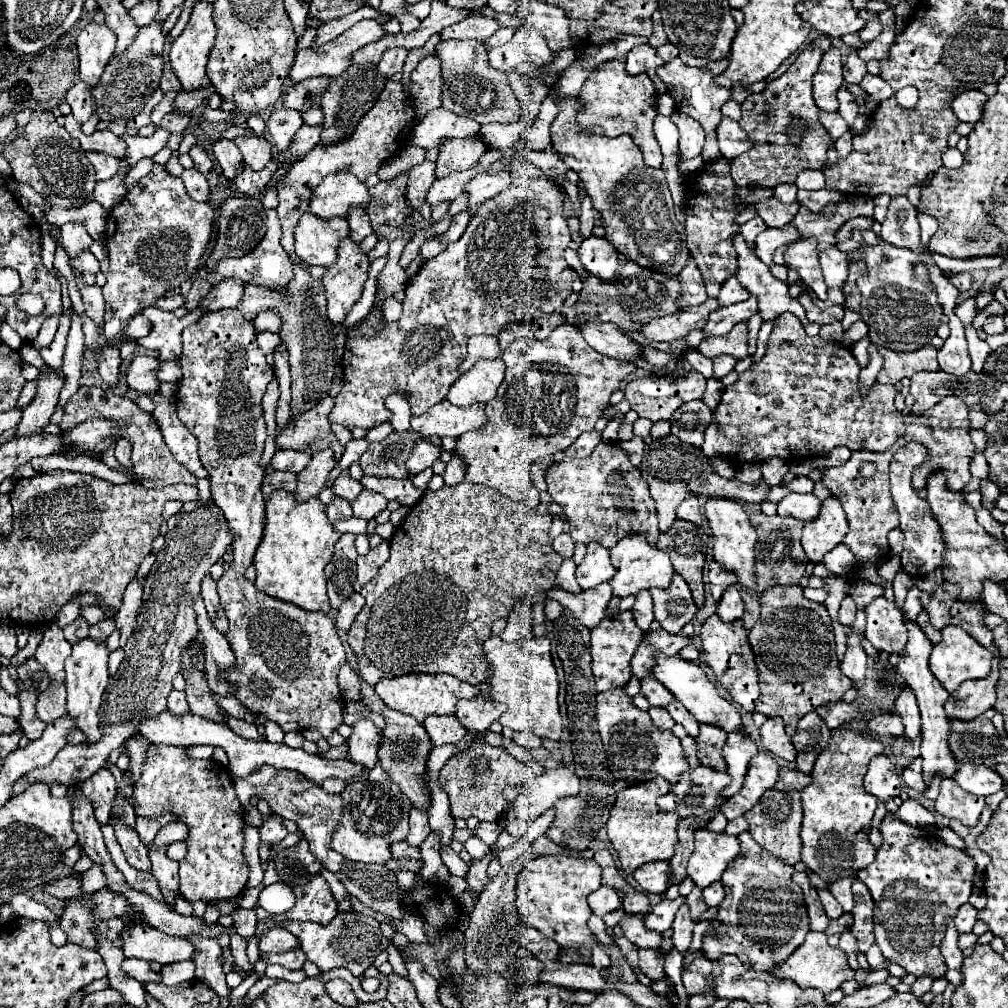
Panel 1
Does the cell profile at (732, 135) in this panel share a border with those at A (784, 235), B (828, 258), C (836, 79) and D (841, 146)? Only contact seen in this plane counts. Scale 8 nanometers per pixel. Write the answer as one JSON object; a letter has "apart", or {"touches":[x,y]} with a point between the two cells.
{"A":"apart","B":"apart","C":"apart","D":"apart"}

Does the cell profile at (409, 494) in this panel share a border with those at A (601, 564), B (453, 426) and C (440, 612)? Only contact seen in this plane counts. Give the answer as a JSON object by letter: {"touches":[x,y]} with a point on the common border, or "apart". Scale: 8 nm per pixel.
{"A":"apart","B":"apart","C":{"touches":[418,499]}}

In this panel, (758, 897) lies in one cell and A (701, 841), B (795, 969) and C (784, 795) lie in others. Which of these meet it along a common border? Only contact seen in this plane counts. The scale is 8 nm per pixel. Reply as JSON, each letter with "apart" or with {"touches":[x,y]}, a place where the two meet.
{"A":{"touches":[733,859]},"B":{"touches":[791,953]},"C":{"touches":[768,851]}}

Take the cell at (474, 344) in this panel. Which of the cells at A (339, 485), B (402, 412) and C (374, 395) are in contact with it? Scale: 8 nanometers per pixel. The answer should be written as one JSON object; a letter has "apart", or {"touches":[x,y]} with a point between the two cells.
{"A":"apart","B":"apart","C":{"touches":[467,344]}}

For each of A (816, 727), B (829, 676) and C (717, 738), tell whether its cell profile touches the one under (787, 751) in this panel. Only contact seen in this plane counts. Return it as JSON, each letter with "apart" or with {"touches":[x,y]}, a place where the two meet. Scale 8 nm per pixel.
{"A":{"touches":[794,748]},"B":{"touches":[783,724]},"C":"apart"}

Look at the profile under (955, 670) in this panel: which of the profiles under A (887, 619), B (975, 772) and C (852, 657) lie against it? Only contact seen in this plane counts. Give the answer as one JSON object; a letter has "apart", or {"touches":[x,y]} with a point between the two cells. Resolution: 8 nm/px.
{"A":"apart","B":"apart","C":"apart"}

